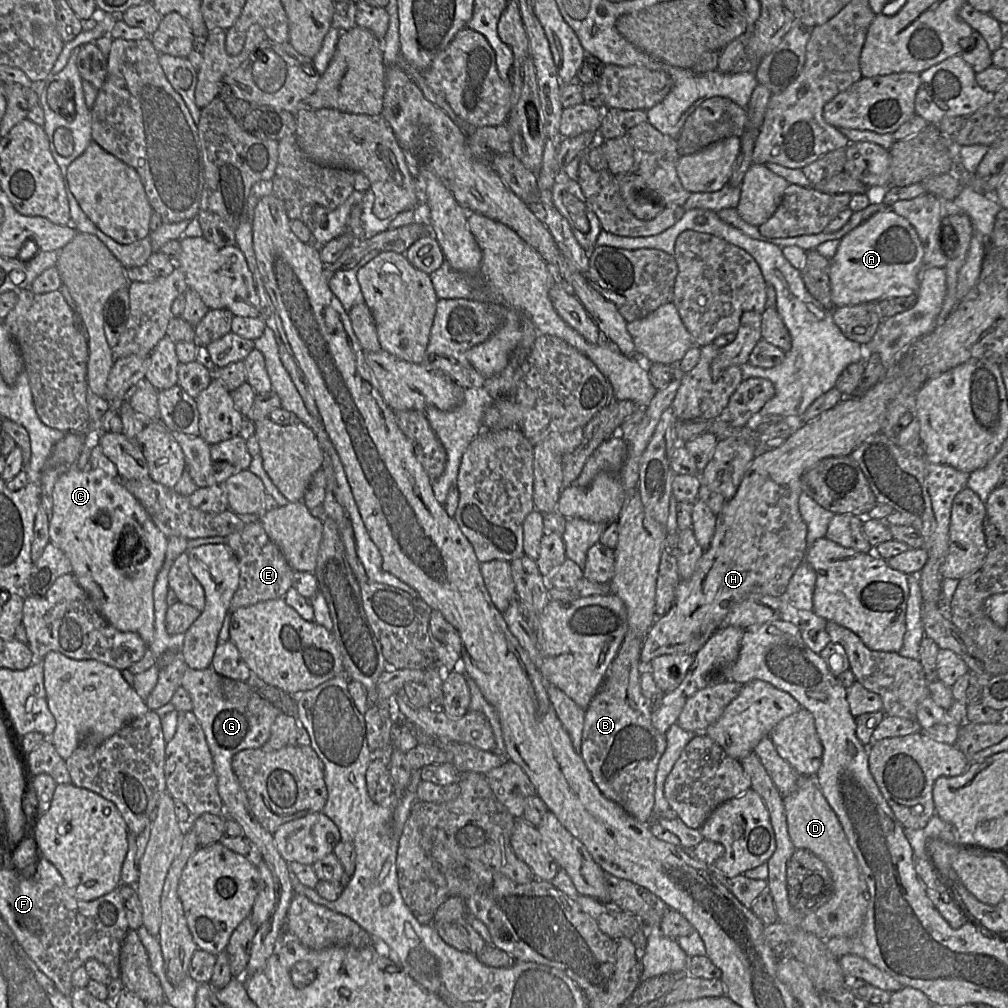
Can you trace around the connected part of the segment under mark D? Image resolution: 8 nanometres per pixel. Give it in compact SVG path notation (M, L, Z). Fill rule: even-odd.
M799 776L796 788L783 796L788 834L793 845L796 849L811 851L822 860L833 880L830 899L816 911L805 914L800 926L823 940L830 940L835 936L851 938L863 923L864 892L861 887L860 869L842 825L817 785L815 777Z

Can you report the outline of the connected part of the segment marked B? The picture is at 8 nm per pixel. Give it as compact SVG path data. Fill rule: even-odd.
M628 633L608 669L606 679L586 709L582 734L581 756L602 794L620 805L640 822L649 822L653 815L655 776L661 756L666 749L664 733L655 728L651 715L653 706L644 697L640 686L640 673L643 669L641 650L643 638Z

